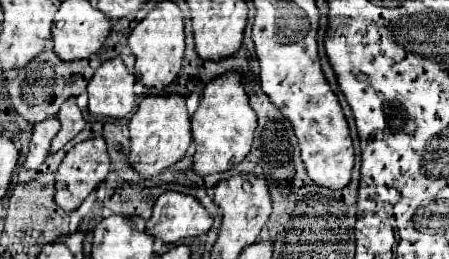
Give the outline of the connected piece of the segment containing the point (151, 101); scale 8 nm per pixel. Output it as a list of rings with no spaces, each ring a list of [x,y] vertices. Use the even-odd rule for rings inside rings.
[[[179,94],[143,98],[137,112],[129,120],[129,134],[131,150],[127,162],[143,178],[153,178],[161,170],[173,166],[191,146],[191,120],[185,110],[185,98]]]

